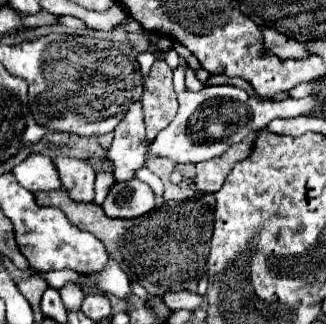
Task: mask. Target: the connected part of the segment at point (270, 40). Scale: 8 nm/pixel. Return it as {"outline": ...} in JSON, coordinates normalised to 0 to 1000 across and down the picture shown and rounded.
{"outline":[[[804,90],[810,145],[822,164],[840,164],[859,182],[939,182],[951,176],[933,133],[914,133],[896,114],[877,114],[840,90]]]}

